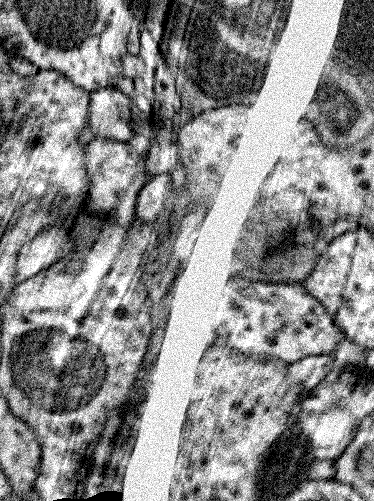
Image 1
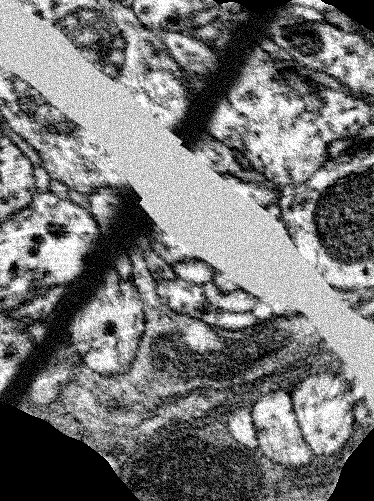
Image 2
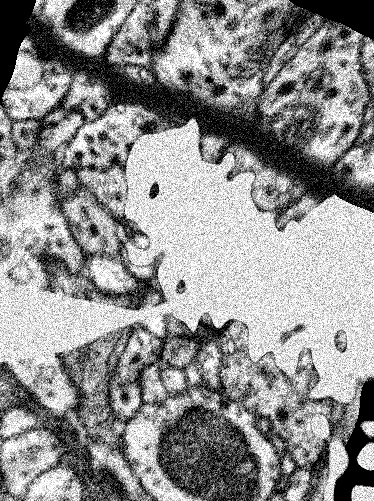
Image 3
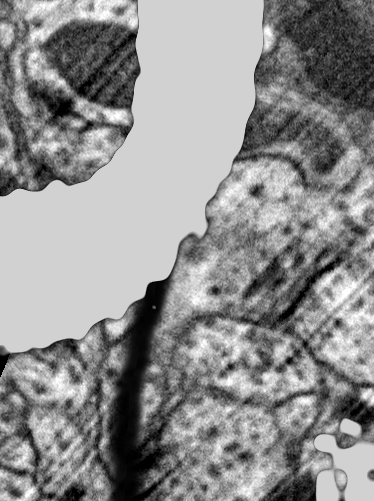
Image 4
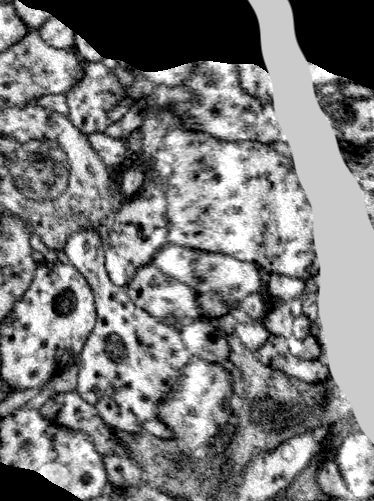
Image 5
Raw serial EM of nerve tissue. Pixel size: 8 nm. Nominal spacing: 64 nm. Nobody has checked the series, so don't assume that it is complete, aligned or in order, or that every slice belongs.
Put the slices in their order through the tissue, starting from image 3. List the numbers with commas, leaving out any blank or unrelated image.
3, 5, 2, 4, 1

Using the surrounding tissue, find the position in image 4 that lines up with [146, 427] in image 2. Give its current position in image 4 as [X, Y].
[327, 112]

